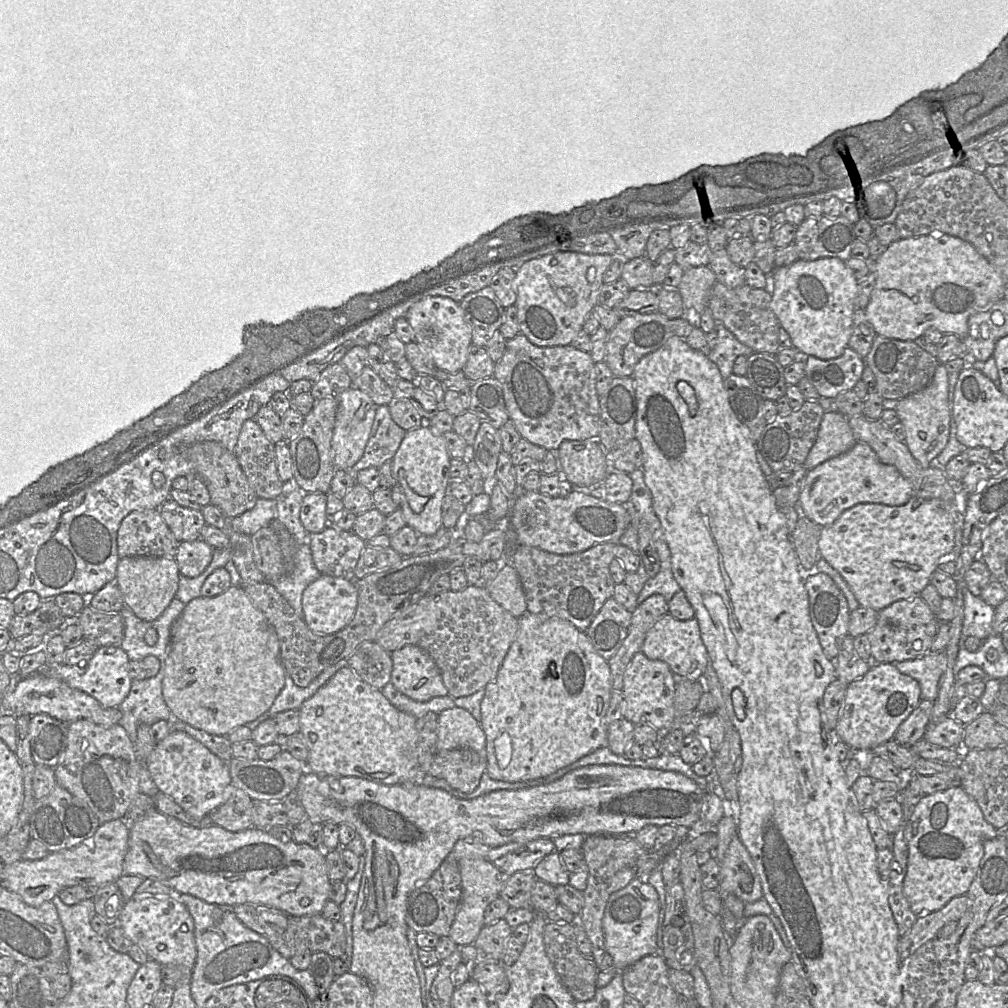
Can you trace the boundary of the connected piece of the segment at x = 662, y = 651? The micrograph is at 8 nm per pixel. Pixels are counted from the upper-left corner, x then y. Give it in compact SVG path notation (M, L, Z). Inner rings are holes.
M669 613L661 617L648 631L641 652L650 660L665 662L673 672L689 681L701 681L710 663L707 649L701 639L697 619L679 621Z

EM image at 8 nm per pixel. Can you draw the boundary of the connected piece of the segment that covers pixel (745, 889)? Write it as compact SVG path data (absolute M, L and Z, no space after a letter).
M738 835L730 842L721 861L717 891L723 900L733 894L744 904L753 903L763 897L760 878Z

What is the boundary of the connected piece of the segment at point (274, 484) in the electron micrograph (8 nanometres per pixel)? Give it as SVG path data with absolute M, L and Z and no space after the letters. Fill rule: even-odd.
M255 420L243 423L233 453L258 498L277 499L282 494L274 447Z

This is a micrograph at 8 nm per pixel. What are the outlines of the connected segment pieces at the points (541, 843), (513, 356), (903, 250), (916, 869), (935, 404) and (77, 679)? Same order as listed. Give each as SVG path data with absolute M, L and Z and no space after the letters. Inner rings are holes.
M550 838L525 843L512 842L498 847L490 847L472 839L458 840L451 852L459 866L462 896L448 937L457 946L473 944L484 926L487 906L499 896L506 881L516 872L532 870L539 860L554 851L555 845Z
M522 333L506 341L505 352L495 363L493 376L501 384L509 419L521 438L548 451L558 449L565 440L598 438L600 406L594 364L590 353L578 350L572 345L540 347L532 344Z
M931 233L899 239L884 253L872 259L875 286L865 314L877 335L901 341L914 341L929 328L961 339L968 334L968 320L973 314L988 311L1004 295L1007 288L998 271L969 242L946 233Z
M952 784L946 790L922 796L905 829L908 862L903 892L912 912L918 917L930 914L942 909L953 898L966 895L983 858L985 842L997 837L1000 833L987 822L979 805L959 784Z
M943 363L935 371L932 381L923 390L898 400L896 412L905 428L910 453L923 468L931 466L931 461L946 447L950 435L950 413L948 406L948 372Z
M101 646L88 661L81 665L68 666L66 664L48 664L47 662L38 669L37 675L59 679L71 688L90 695L104 708L111 709L119 707L130 692L133 680L128 673L128 663L129 658L121 647Z

